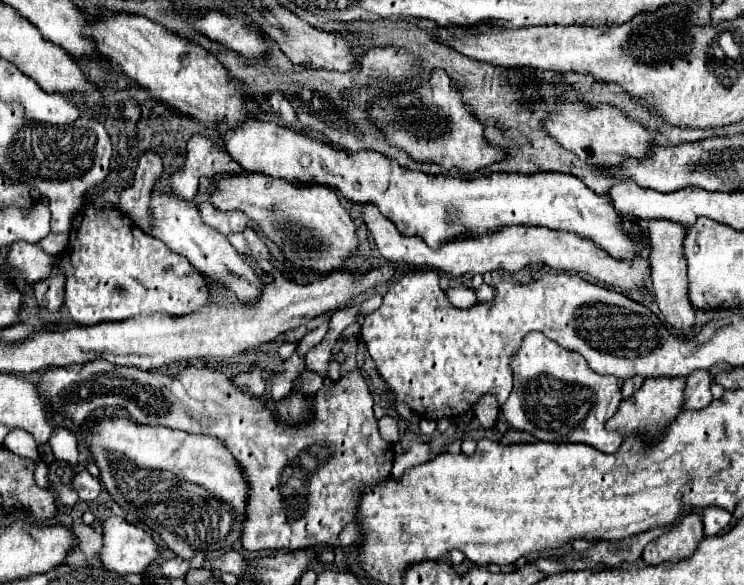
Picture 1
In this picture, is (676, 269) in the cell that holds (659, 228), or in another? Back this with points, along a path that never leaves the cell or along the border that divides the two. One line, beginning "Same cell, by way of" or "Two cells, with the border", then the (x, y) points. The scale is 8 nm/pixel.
Same cell, by way of (664, 249)

